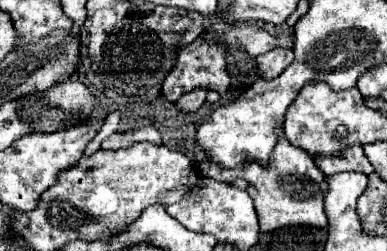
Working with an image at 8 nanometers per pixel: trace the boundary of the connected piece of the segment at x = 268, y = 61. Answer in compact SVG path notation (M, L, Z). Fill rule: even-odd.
M272 50L272 52L256 56L254 60L256 60L256 68L260 70L258 74L264 80L272 80L272 78L278 78L284 72L284 68L292 64L294 52L292 50Z

